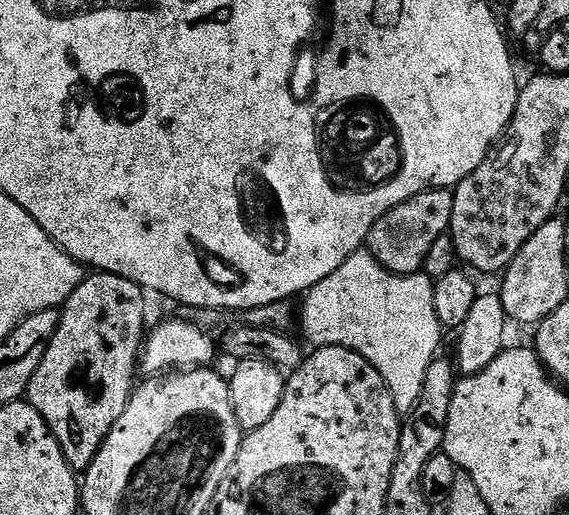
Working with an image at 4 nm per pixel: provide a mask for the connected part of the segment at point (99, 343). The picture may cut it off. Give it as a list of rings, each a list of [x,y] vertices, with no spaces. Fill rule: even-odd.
[[[97,271],[86,276],[84,283],[69,296],[60,310],[59,327],[29,384],[29,404],[35,406],[39,415],[48,422],[49,429],[61,444],[63,455],[74,470],[88,470],[101,445],[112,434],[113,427],[123,415],[127,403],[133,398],[133,376],[139,373],[139,354],[147,333],[144,295],[146,296],[142,286],[119,273]]]

